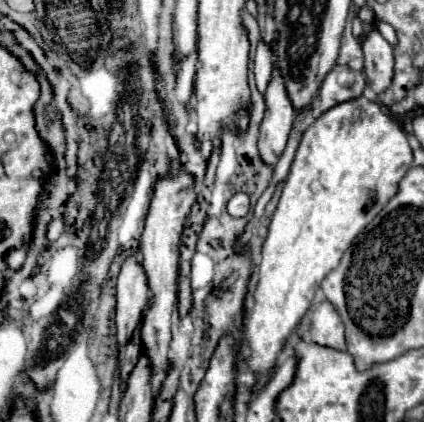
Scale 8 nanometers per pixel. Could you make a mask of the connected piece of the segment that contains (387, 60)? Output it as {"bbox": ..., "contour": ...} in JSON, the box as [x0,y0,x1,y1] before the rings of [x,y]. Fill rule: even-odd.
{"bbox":[362,28,394,94],"contour":[[[372,28],[366,34],[362,50],[364,50],[364,72],[368,76],[368,82],[376,94],[382,94],[384,90],[390,88],[394,74],[392,46],[382,38],[382,34],[376,28]]]}

